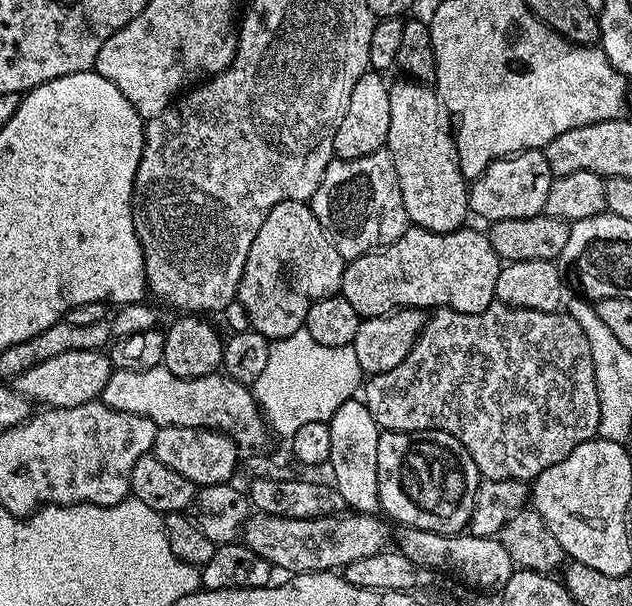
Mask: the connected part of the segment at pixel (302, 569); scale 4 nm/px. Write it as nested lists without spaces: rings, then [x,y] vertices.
[[[253,512],[244,524],[242,543],[250,547],[257,555],[262,555],[277,570],[285,569],[288,575],[298,573],[326,573],[343,571],[350,563],[358,559],[367,559],[370,555],[378,555],[389,548],[388,529],[379,521],[379,516],[371,513],[345,512],[343,515],[331,517],[279,517],[273,513]]]

